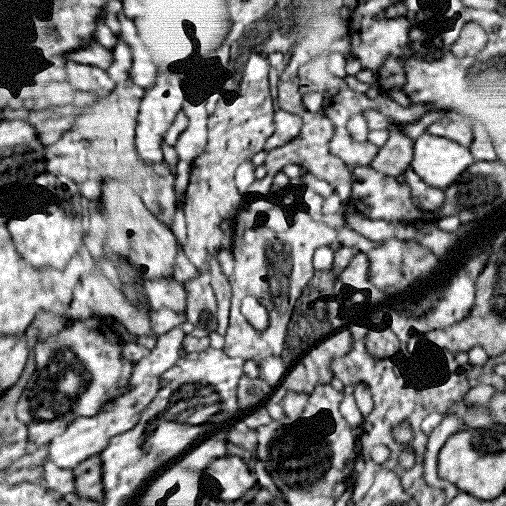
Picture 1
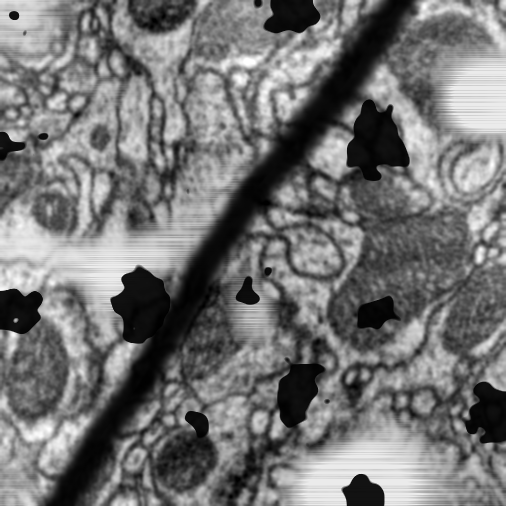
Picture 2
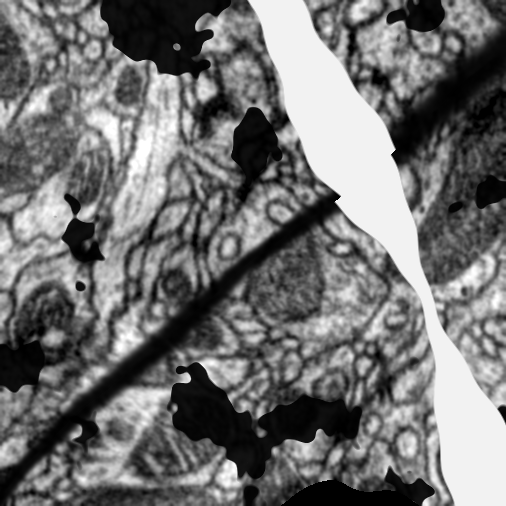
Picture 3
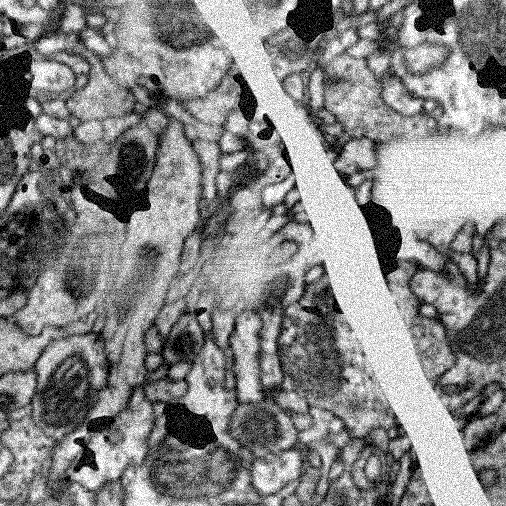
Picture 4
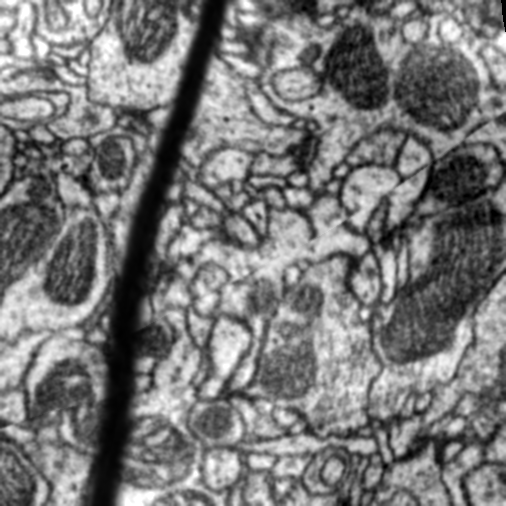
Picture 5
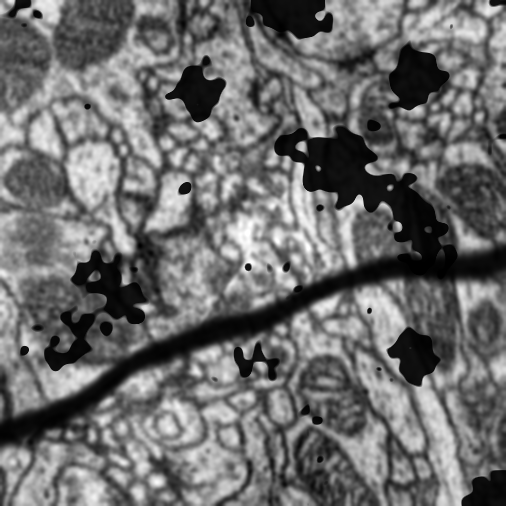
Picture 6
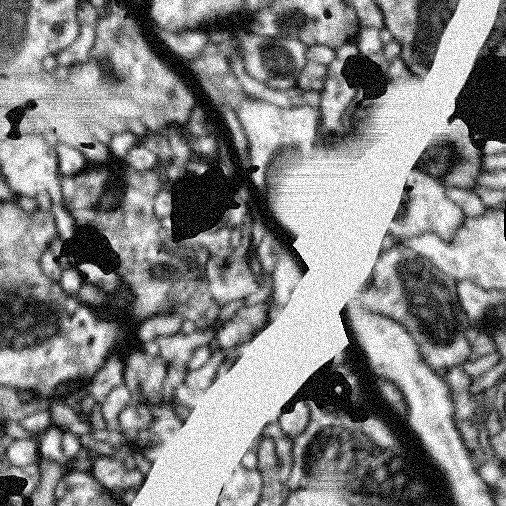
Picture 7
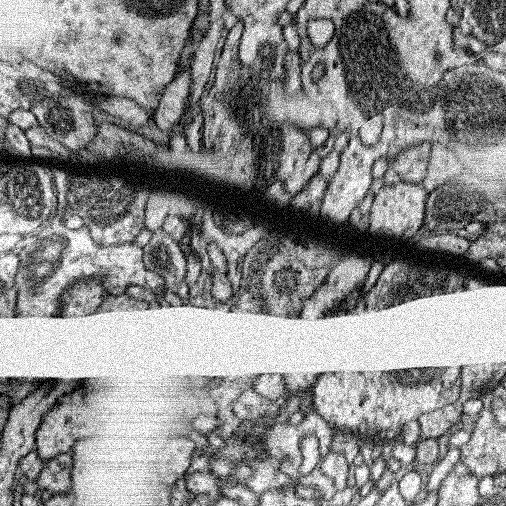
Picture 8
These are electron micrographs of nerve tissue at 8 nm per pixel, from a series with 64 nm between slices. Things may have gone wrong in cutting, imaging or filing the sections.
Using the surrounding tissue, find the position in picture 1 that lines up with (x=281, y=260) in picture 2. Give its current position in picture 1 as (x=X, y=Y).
(x=365, y=271)

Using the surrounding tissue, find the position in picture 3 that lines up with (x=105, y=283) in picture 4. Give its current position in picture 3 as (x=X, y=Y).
(x=107, y=193)

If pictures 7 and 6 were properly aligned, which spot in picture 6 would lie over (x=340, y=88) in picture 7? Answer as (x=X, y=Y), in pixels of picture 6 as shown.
(x=429, y=146)

